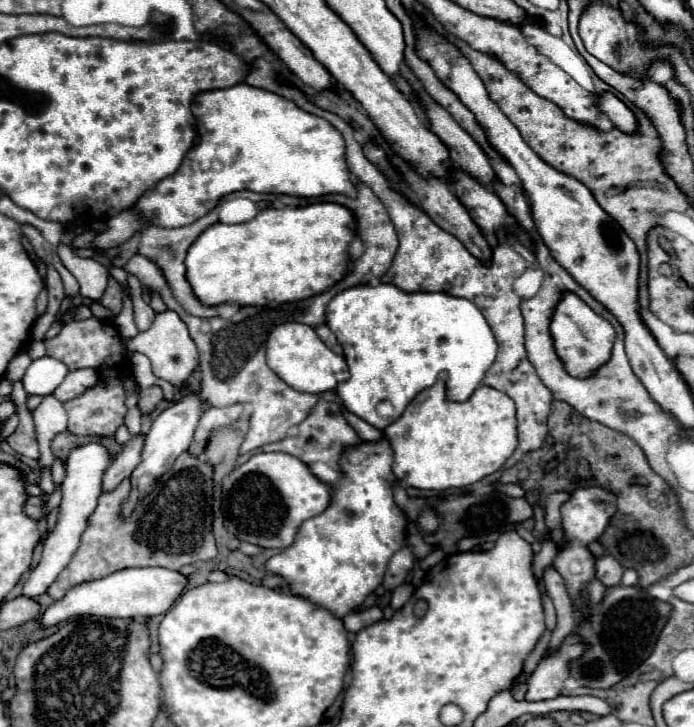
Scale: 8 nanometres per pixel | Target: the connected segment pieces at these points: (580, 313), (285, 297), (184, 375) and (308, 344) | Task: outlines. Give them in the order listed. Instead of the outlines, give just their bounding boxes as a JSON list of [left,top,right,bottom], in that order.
[[550,293,616,377],[184,203,354,307],[124,311,198,387],[266,321,350,395]]

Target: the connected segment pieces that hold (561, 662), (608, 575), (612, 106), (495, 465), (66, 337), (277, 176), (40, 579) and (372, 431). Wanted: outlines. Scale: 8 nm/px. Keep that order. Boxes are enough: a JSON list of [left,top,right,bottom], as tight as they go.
[[526,633,582,701],[594,555,624,587],[598,93,638,131],[384,383,518,489],[44,313,124,371],[136,83,356,227],[22,443,112,597],[344,411,382,441]]

